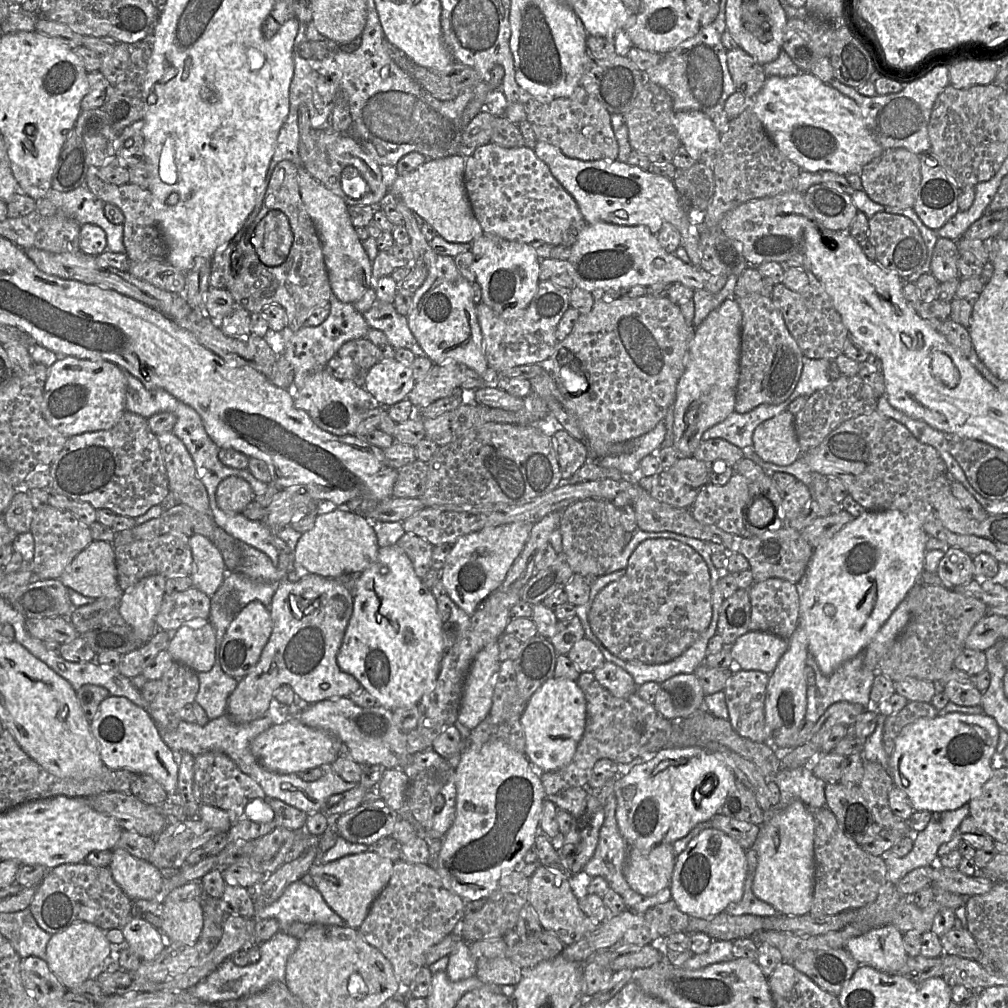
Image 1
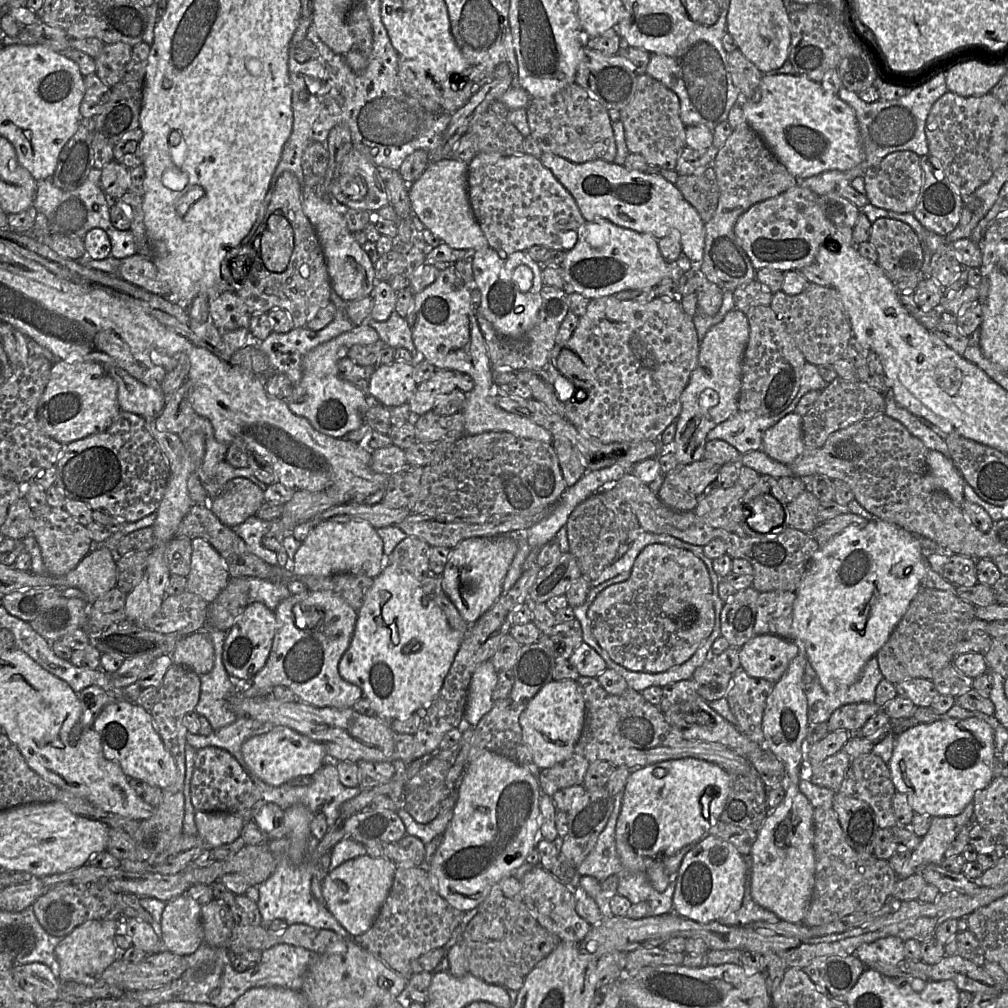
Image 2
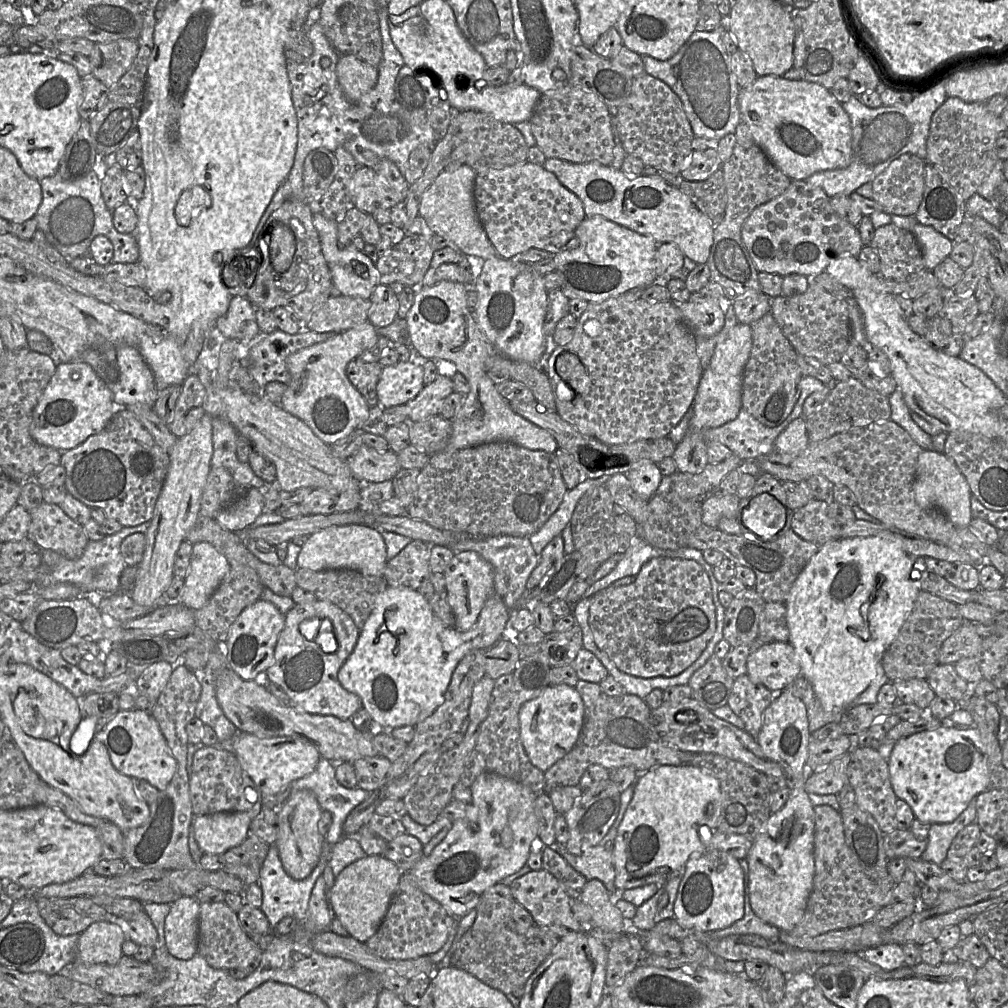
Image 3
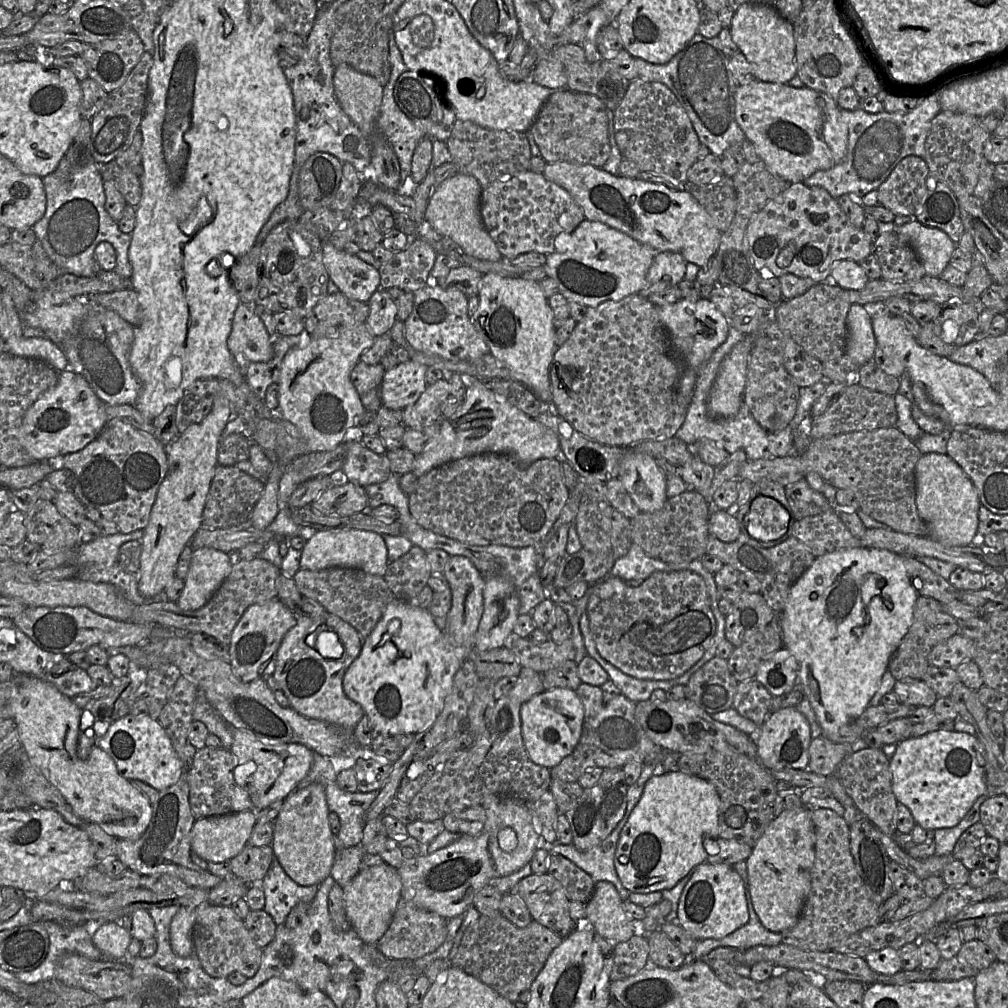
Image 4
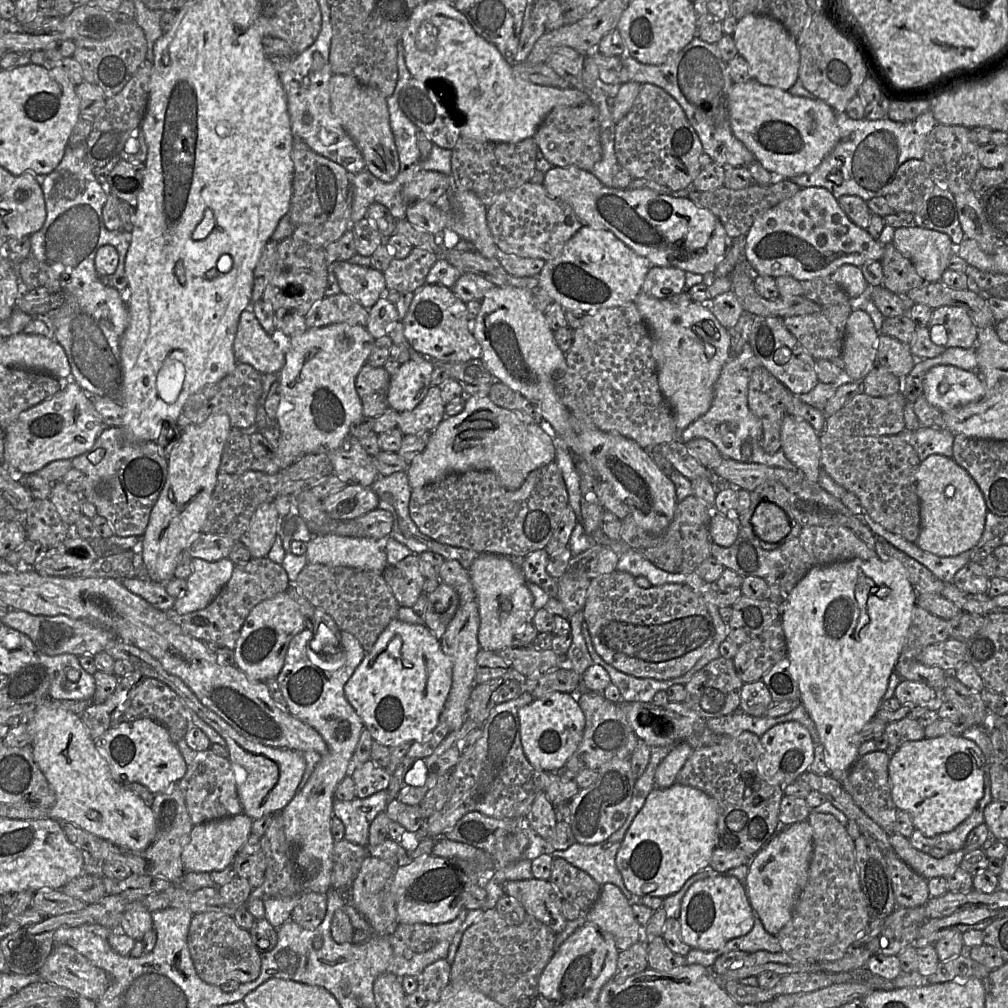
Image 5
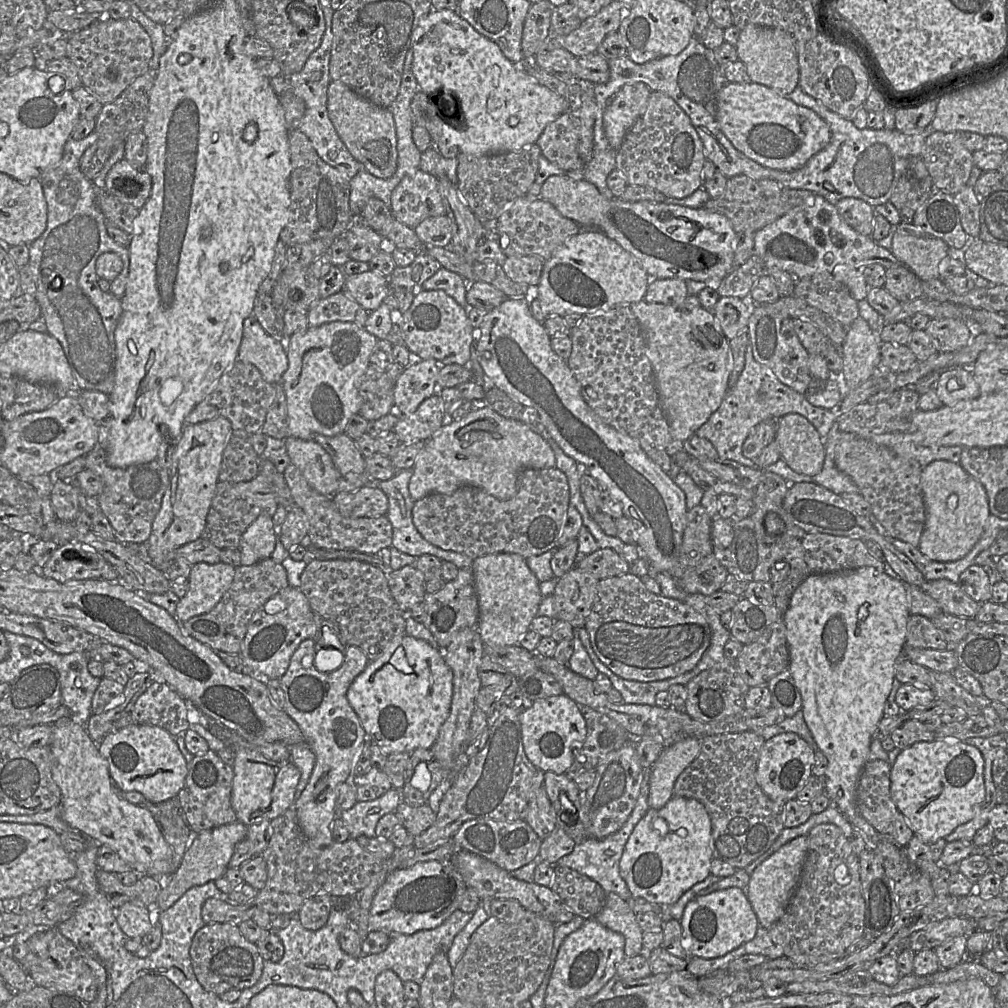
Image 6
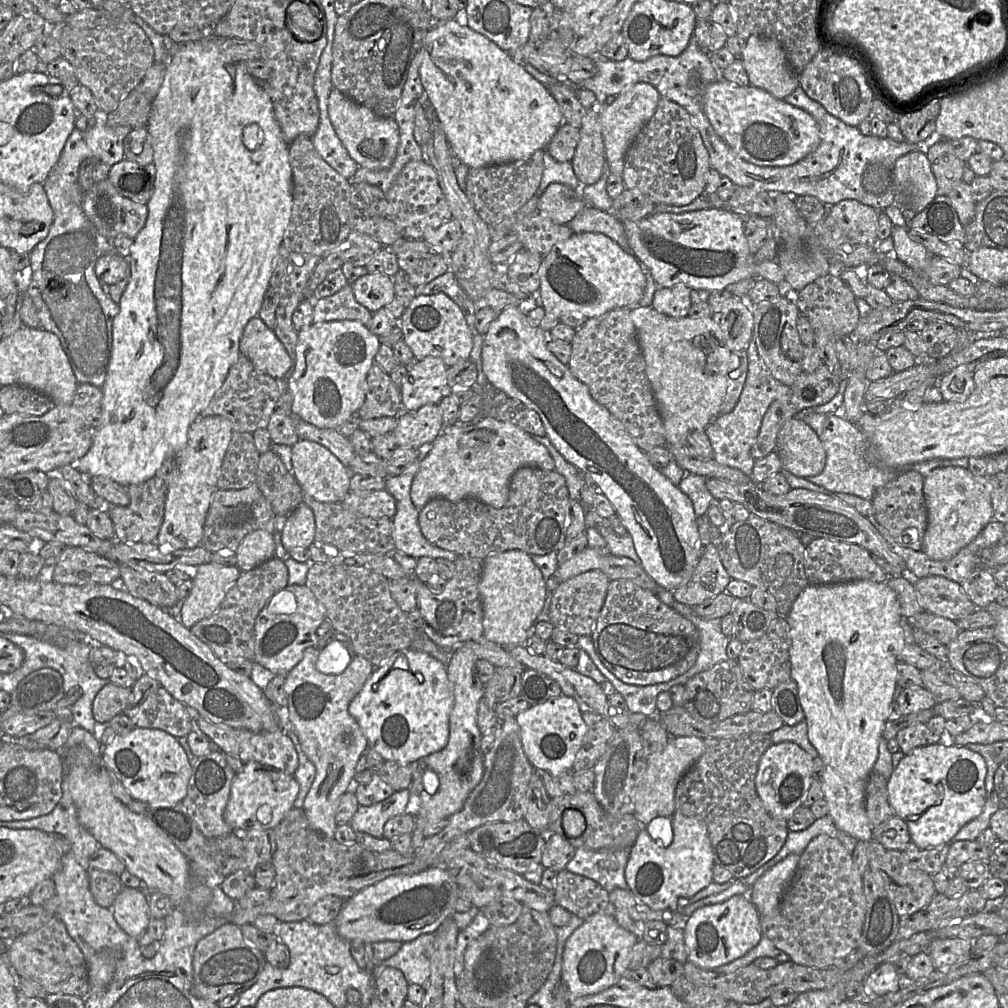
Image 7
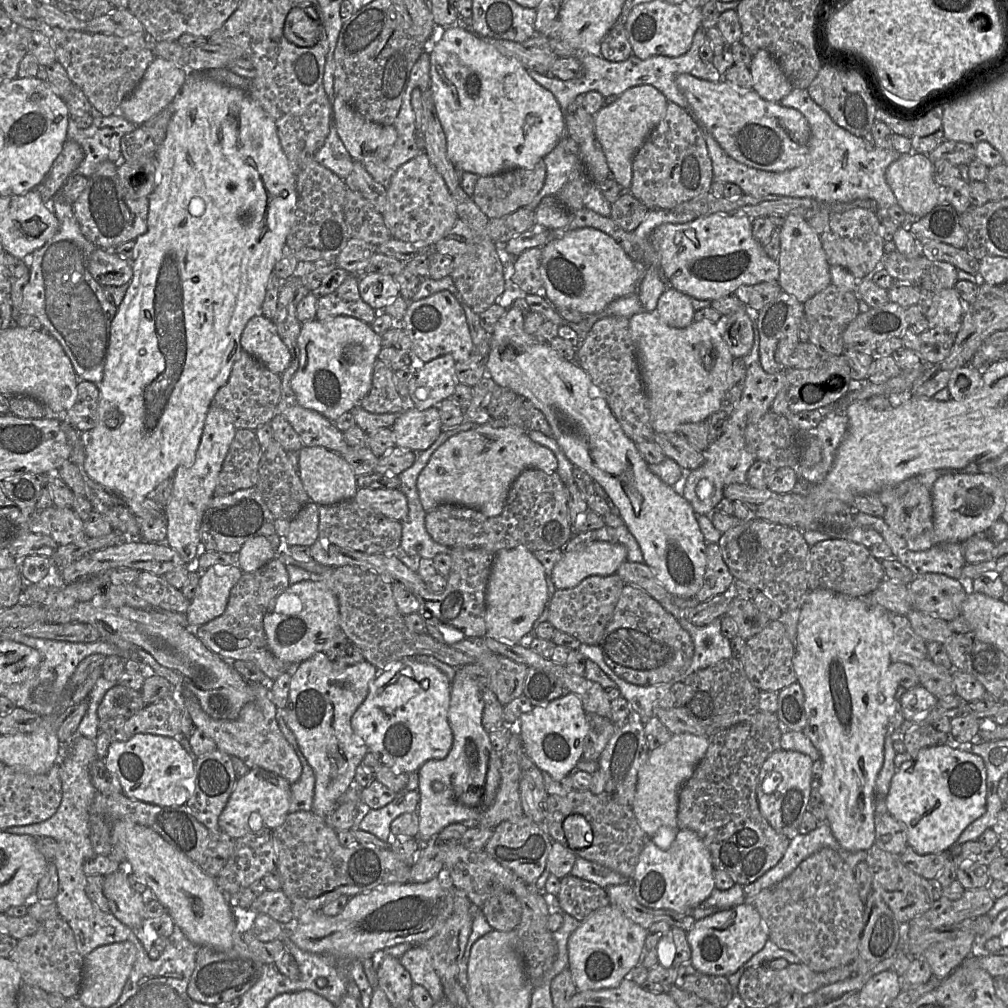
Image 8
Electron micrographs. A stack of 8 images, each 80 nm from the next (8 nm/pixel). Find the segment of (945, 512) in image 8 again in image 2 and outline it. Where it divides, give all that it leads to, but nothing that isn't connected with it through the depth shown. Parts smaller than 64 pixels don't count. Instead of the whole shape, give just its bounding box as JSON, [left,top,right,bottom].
[923,450,965,507]

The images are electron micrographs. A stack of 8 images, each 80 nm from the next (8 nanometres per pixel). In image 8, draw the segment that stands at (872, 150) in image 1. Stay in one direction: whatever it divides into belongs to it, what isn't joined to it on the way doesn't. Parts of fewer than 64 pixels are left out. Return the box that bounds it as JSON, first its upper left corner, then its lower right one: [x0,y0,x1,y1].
[676,74,810,172]

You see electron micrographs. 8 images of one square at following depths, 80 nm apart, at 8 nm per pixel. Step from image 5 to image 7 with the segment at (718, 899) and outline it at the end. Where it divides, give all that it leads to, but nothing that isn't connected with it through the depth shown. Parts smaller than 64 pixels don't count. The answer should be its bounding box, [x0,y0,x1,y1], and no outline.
[683,895,761,970]

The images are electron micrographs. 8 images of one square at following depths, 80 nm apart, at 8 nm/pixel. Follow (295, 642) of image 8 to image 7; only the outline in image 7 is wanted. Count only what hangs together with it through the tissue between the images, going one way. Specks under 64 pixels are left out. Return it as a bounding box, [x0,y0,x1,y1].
[254,584,326,675]

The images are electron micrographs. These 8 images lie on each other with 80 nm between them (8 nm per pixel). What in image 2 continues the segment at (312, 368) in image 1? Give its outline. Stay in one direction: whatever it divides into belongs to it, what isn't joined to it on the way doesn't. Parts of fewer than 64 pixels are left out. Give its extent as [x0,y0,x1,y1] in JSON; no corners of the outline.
[257,289,355,387]

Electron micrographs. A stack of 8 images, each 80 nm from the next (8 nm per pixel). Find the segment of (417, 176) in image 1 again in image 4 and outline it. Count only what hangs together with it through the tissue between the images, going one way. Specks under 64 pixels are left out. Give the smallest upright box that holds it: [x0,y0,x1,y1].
[424,172,503,262]

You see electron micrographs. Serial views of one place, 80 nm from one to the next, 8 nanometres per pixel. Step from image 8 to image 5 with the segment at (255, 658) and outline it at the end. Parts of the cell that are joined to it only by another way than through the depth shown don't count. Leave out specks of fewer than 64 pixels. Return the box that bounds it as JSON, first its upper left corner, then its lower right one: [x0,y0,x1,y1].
[165,557,289,650]

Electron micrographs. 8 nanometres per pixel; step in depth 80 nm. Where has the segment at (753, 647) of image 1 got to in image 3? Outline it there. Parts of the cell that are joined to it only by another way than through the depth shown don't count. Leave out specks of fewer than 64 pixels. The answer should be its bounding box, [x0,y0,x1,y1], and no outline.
[747,642,801,691]

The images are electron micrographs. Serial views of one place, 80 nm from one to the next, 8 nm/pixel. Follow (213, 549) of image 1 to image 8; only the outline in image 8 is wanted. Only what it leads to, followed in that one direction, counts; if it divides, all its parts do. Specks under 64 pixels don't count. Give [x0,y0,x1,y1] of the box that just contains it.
[185,564,243,630]

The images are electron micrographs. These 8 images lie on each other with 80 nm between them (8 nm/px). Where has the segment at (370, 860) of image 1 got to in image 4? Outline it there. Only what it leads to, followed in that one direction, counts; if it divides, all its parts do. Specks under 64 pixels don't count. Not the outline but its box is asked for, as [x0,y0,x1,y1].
[342,862,401,945]

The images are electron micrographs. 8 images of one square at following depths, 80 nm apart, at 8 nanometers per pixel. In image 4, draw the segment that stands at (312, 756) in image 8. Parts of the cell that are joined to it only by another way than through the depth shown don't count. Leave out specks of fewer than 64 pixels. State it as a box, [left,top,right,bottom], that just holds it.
[271,613,364,886]

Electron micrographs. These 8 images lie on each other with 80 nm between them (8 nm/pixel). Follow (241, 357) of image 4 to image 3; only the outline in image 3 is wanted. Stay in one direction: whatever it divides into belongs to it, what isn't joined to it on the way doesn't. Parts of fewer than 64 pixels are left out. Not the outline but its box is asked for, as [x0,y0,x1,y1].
[215,296,259,344]

